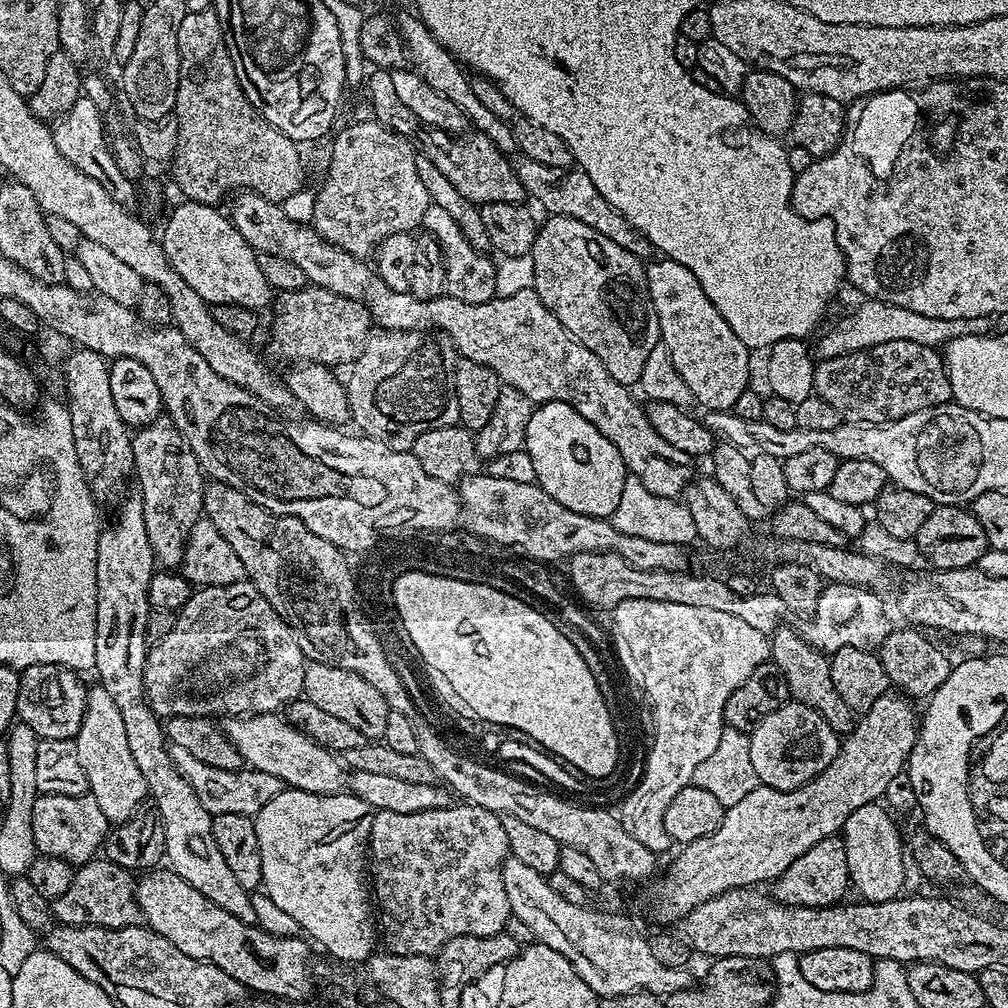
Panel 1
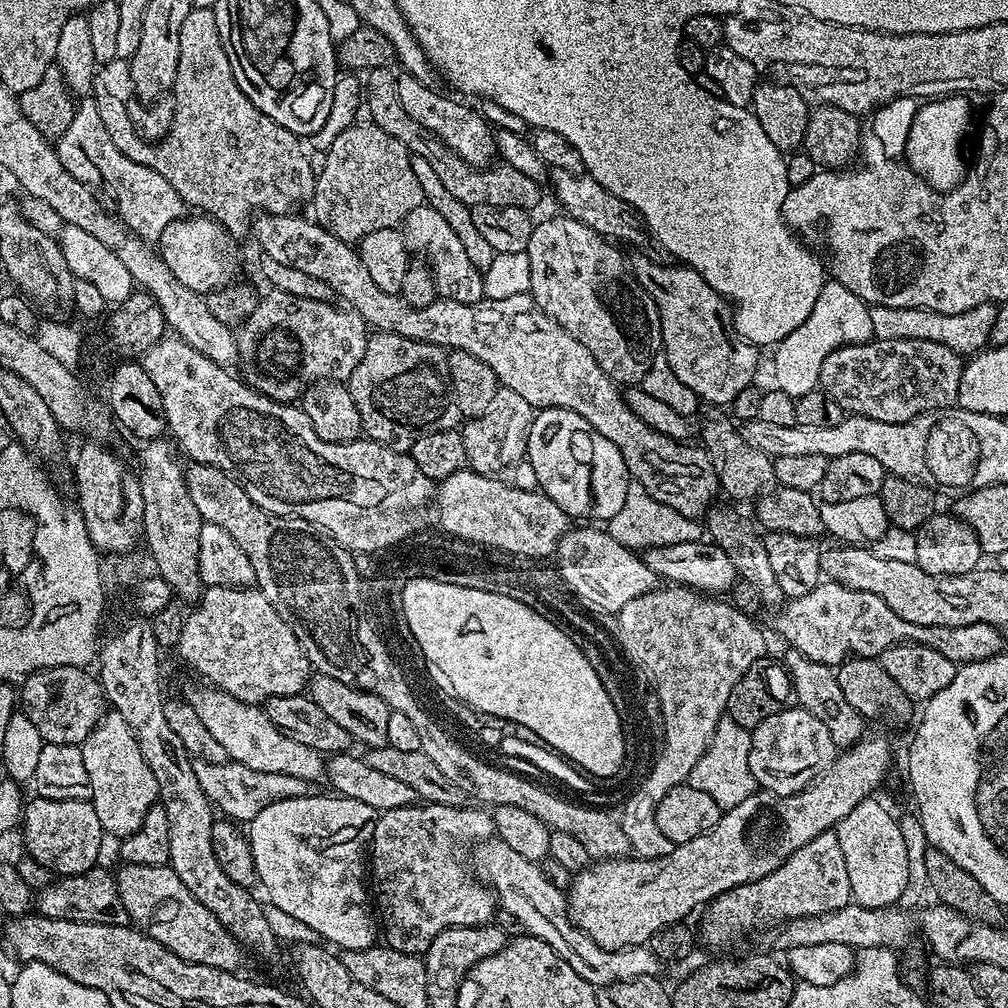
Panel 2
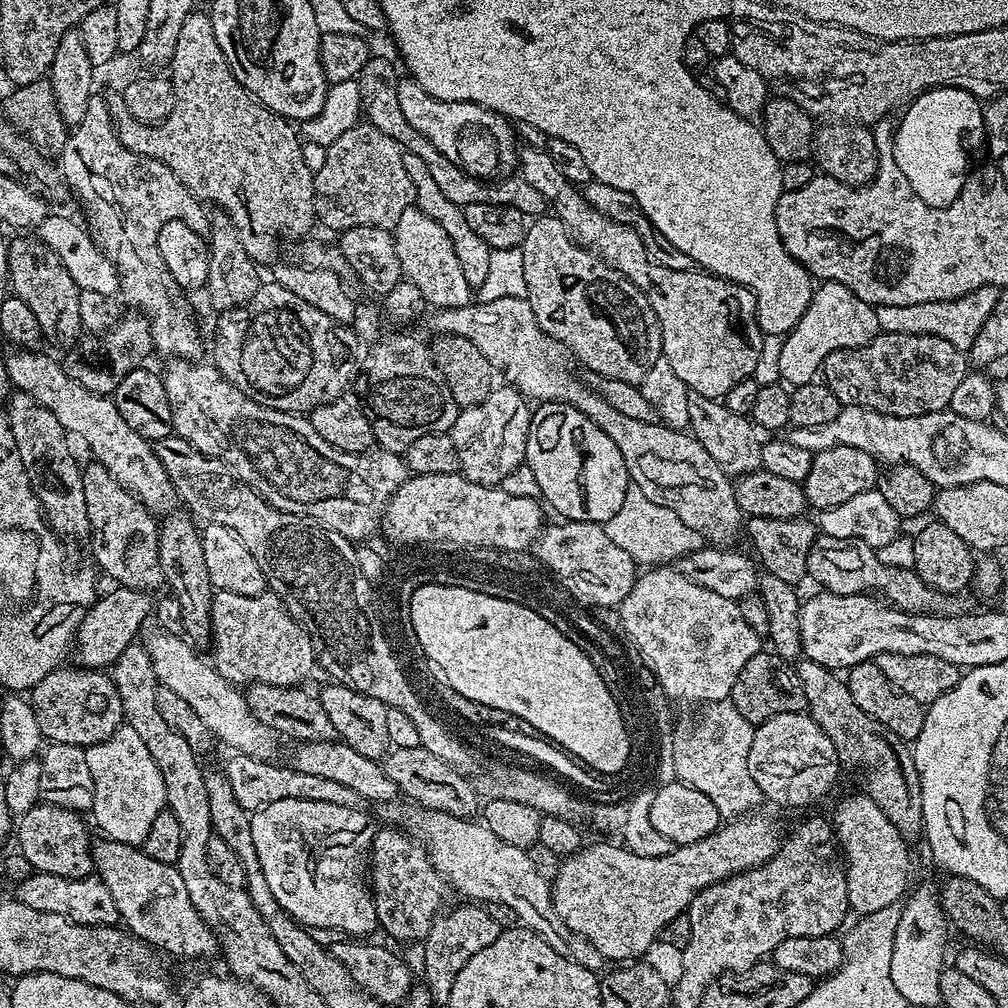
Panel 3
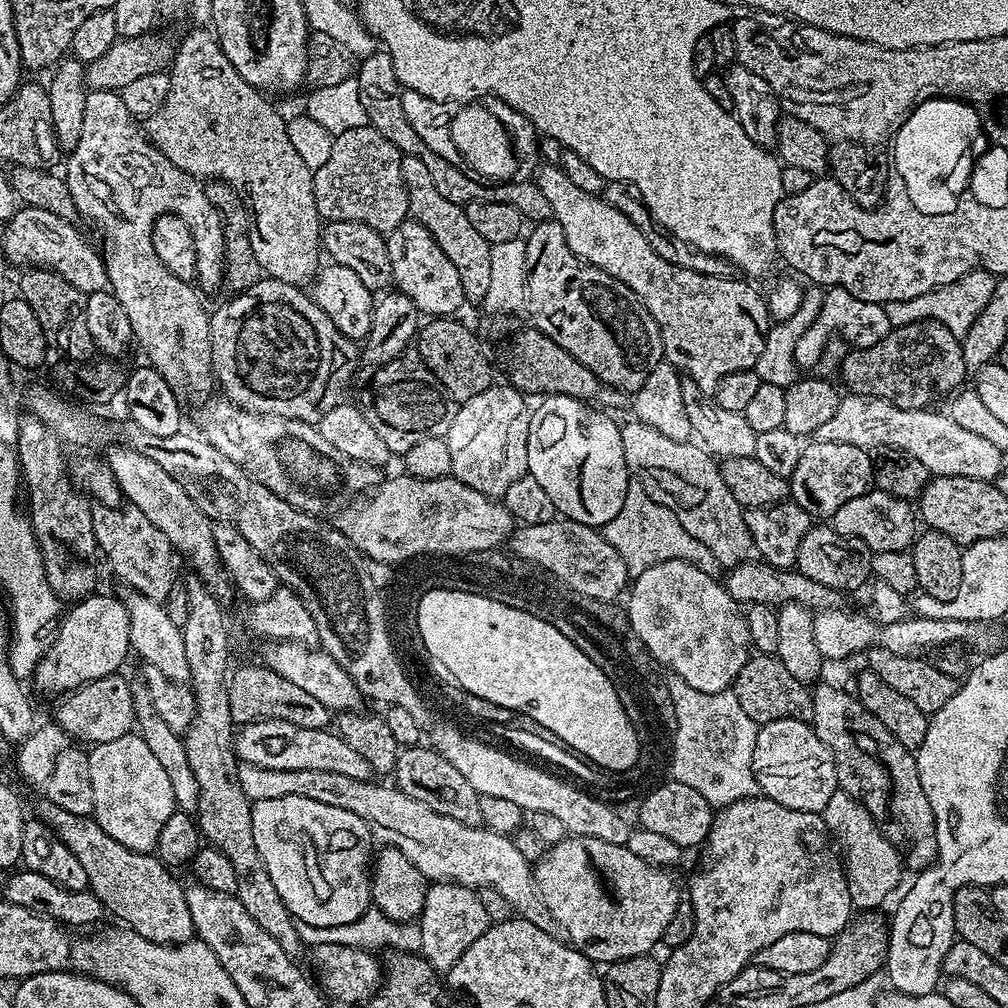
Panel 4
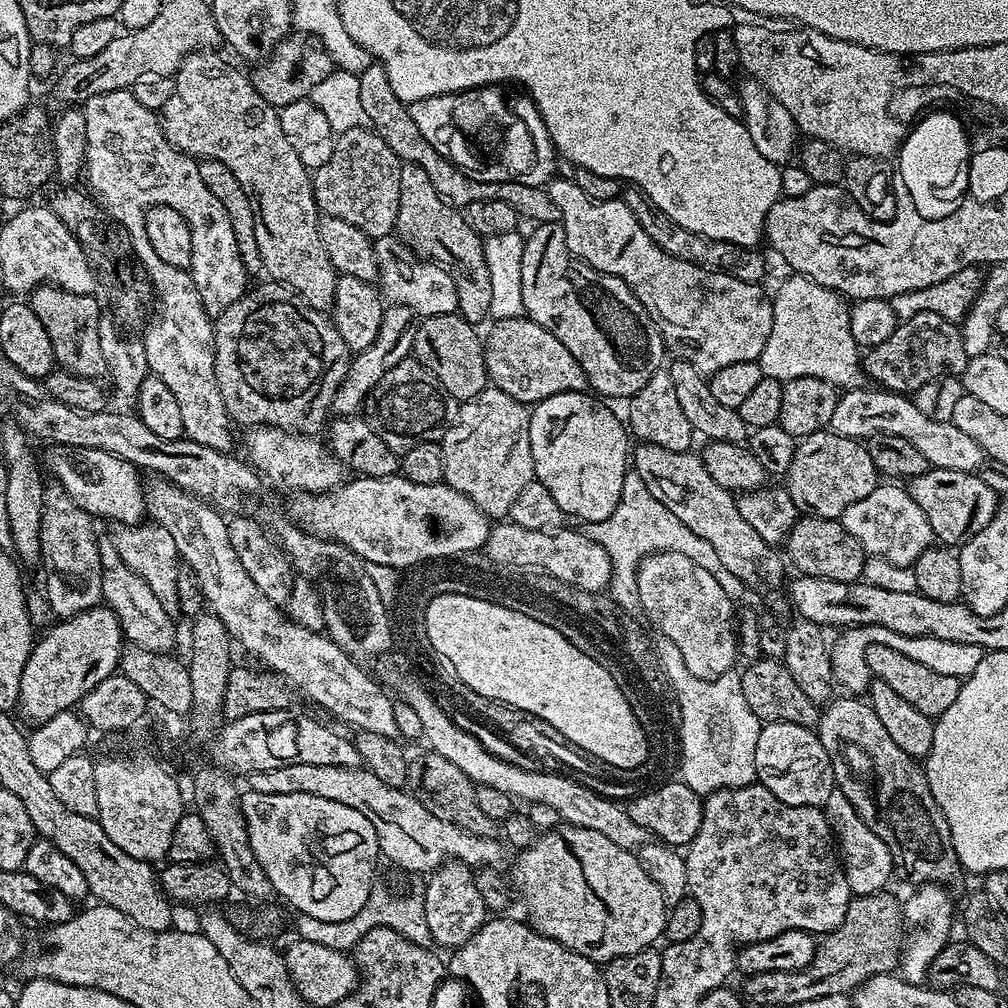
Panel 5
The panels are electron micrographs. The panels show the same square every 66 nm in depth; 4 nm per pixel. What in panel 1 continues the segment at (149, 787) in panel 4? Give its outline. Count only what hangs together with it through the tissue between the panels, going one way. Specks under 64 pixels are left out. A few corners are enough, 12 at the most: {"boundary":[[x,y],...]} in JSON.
{"boundary":[[88,688],[75,742],[88,792],[109,825],[129,820],[148,787],[122,714]]}

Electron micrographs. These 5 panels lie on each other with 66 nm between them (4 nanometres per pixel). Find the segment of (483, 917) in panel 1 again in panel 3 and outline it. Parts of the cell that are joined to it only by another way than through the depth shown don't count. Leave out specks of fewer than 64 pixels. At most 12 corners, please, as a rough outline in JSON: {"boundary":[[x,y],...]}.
{"boundary":[[375,833],[370,891],[396,940],[422,942],[449,885],[423,843]]}

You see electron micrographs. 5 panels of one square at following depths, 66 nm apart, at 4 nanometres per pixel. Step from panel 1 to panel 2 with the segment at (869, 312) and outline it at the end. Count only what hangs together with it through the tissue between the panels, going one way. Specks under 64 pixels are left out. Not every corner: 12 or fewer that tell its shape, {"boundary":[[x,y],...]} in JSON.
{"boundary":[[870,306],[873,337],[939,342],[961,356],[990,341],[998,306],[960,314]]}

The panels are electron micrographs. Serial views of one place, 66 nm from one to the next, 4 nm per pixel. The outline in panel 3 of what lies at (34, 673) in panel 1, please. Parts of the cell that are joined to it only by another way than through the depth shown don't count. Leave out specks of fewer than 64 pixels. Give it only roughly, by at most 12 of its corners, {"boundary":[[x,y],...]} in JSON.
{"boundary":[[61,666],[30,689],[45,741],[85,749],[124,724],[107,671]]}

